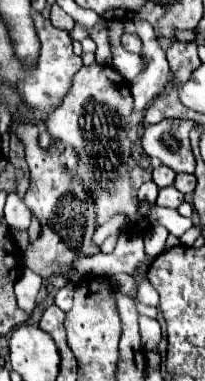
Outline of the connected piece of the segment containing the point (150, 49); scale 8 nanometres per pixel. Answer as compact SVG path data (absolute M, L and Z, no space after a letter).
M127 21L124 30L136 34L143 41L141 57L147 61L147 69L143 75L131 81L131 95L135 101L133 113L141 113L159 93L165 91L165 85L169 81L169 63L159 47L153 27L147 21Z

